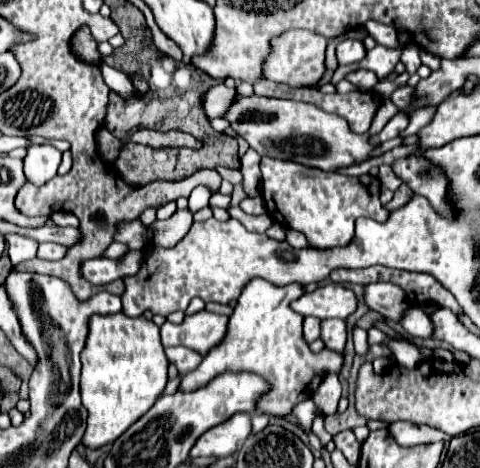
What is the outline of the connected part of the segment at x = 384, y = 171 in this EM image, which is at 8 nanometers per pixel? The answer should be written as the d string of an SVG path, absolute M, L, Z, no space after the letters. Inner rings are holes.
M382 165L382 167L380 167L380 175L378 175L378 177L380 177L382 185L384 185L384 187L388 187L390 191L394 191L394 189L402 183L402 181L394 175L394 171L392 171L392 167L390 167L390 165Z

